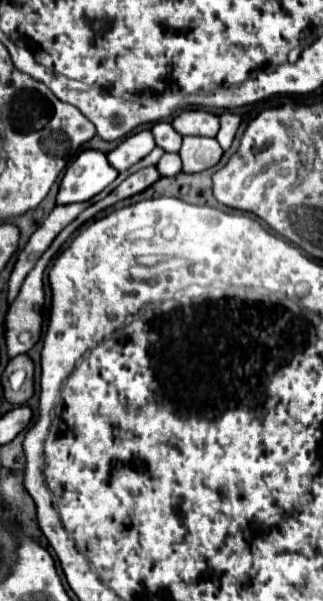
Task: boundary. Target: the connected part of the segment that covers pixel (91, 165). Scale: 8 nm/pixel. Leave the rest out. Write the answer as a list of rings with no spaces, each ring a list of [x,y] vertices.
[[[92,148],[82,150],[76,162],[66,168],[58,190],[58,204],[86,202],[112,184],[116,176],[118,172],[110,166],[106,154]]]

